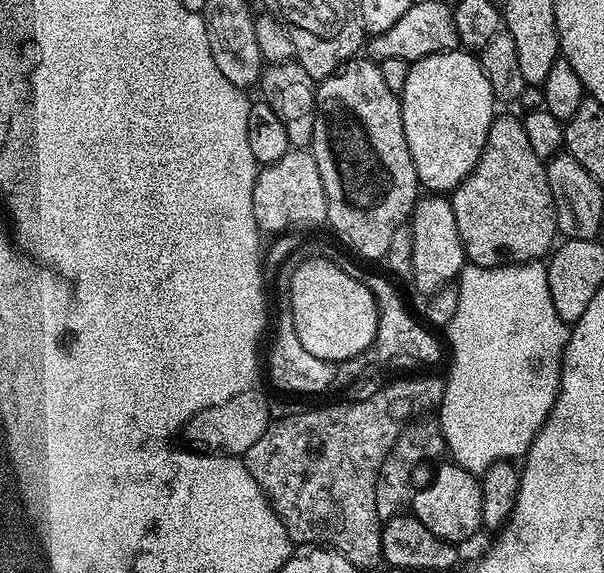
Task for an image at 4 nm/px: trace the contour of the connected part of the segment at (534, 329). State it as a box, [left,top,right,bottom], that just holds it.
[437,262,571,476]

